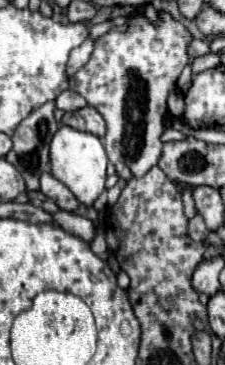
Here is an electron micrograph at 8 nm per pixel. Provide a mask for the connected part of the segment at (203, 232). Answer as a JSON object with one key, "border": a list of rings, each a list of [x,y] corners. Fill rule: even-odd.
{"border":[[[199,213],[189,219],[189,237],[193,241],[203,241],[207,237],[207,233],[209,233],[209,229],[205,227],[205,221],[203,221],[203,217]]]}

